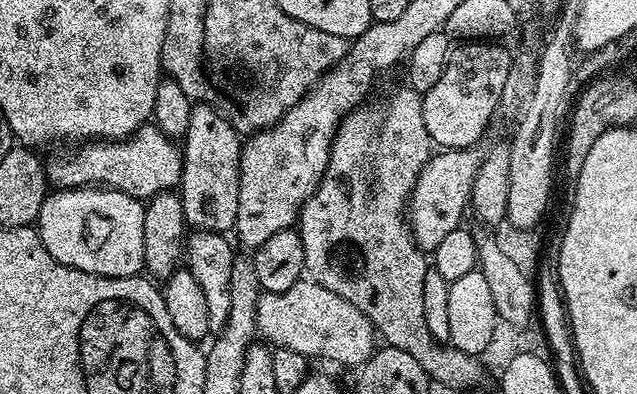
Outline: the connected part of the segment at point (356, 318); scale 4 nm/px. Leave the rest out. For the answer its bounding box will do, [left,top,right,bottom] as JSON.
[256,277,378,369]

